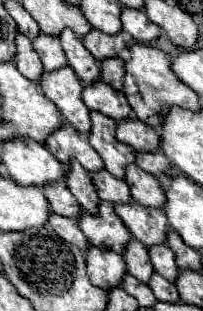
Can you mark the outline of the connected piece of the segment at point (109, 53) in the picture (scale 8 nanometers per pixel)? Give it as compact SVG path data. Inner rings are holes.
M91 29L83 37L83 45L91 51L93 57L103 61L107 57L117 57L117 53L125 47L125 41L121 33L107 35L107 33L99 33L99 29Z

